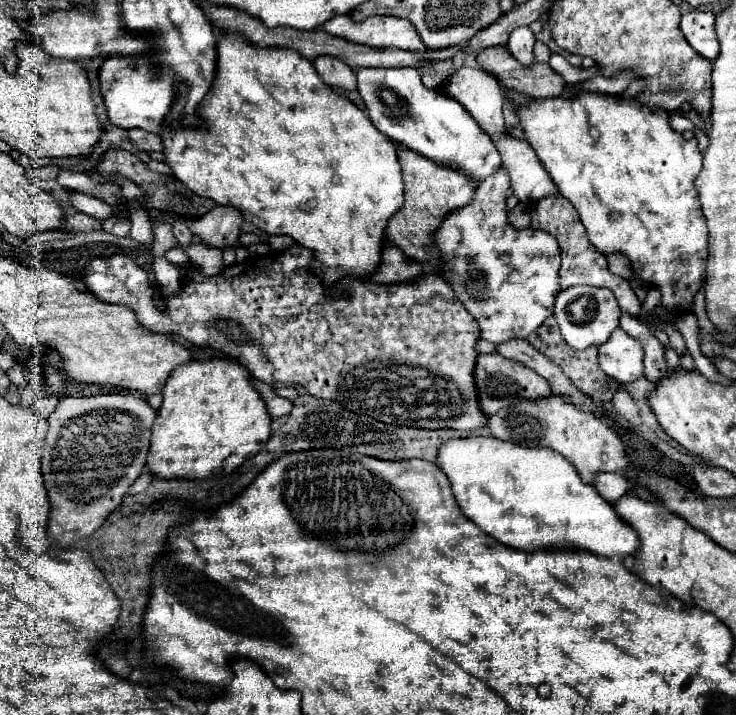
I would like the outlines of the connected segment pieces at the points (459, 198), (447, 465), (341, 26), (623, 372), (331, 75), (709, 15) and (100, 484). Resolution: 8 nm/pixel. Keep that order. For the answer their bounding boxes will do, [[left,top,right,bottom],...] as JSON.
[[386,147,476,271],[436,437,640,559],[322,15,424,51],[600,329,644,383],[314,55,356,91],[680,11,720,61],[42,395,156,545]]

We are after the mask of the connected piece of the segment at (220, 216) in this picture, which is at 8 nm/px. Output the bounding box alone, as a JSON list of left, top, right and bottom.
[186,207,242,247]

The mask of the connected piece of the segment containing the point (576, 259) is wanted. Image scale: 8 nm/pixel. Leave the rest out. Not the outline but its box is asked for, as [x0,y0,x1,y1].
[528,193,640,317]

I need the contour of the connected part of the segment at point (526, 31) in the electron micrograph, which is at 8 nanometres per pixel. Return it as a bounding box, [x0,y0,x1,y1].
[508,27,536,67]

